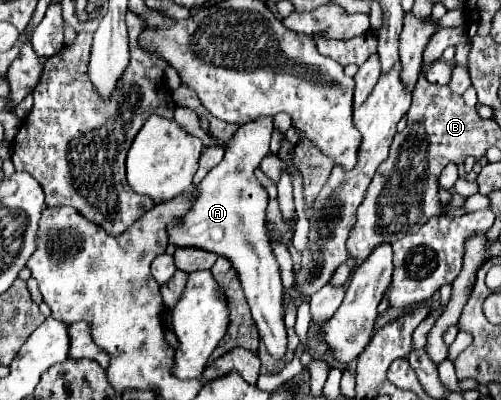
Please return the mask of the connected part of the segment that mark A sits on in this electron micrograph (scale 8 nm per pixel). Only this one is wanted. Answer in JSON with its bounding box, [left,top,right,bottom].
[169,117,287,361]

